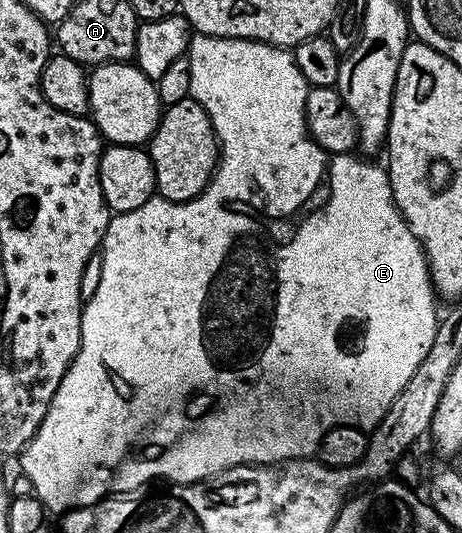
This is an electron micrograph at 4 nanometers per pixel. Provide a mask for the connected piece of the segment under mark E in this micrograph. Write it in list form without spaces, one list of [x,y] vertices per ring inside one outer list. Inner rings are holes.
[[[195,34],[190,40],[188,58],[192,69],[192,85],[190,93],[199,105],[208,113],[212,121],[212,129],[220,144],[218,166],[210,184],[204,188],[194,199],[186,203],[173,203],[162,196],[155,195],[147,203],[140,205],[140,209],[132,209],[128,213],[117,213],[111,218],[106,235],[102,239],[100,252],[103,259],[103,268],[100,270],[100,283],[90,299],[85,300],[82,309],[82,324],[80,325],[80,345],[76,357],[70,363],[70,368],[64,373],[52,401],[48,405],[46,416],[36,429],[21,452],[22,471],[30,482],[29,490],[38,496],[42,506],[47,512],[65,513],[71,507],[87,507],[107,497],[122,497],[127,493],[138,493],[141,487],[154,483],[157,479],[167,479],[170,485],[198,485],[203,481],[210,481],[213,475],[221,471],[230,471],[233,467],[245,468],[247,465],[282,465],[287,461],[302,461],[317,452],[320,441],[328,429],[340,425],[352,425],[363,429],[377,427],[379,421],[386,416],[386,410],[396,401],[396,397],[412,381],[412,373],[416,373],[417,363],[428,357],[428,349],[432,349],[432,341],[438,332],[440,311],[434,308],[436,292],[430,281],[430,268],[426,265],[426,254],[422,251],[422,244],[412,233],[406,219],[394,204],[394,194],[390,188],[390,176],[385,166],[377,167],[374,163],[365,163],[357,159],[357,154],[329,155],[315,139],[310,138],[310,130],[306,127],[306,93],[308,84],[304,74],[297,68],[293,54],[285,47],[274,47],[271,43],[257,43],[251,39],[217,39],[211,35]],[[242,231],[247,231],[246,239],[250,248],[242,247]]]

